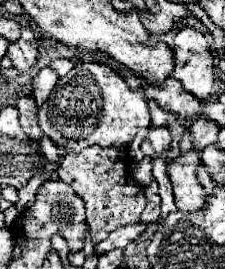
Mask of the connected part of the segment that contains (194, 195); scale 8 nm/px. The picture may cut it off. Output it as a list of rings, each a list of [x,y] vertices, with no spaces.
[[[192,151],[192,153],[180,155],[178,159],[174,159],[168,165],[168,175],[170,175],[172,187],[174,187],[174,199],[176,199],[176,205],[178,205],[180,211],[198,211],[206,203],[206,191],[204,191],[204,187],[200,185],[198,177],[196,177],[196,169],[200,167],[200,163],[202,163],[200,155],[196,151]]]

